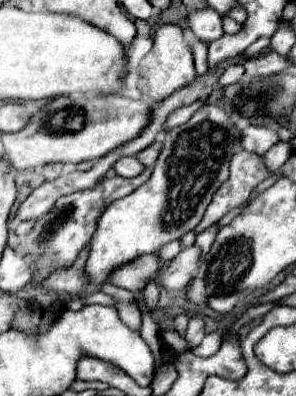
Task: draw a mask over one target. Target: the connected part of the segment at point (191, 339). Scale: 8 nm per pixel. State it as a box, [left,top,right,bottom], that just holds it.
[185,315,205,349]

